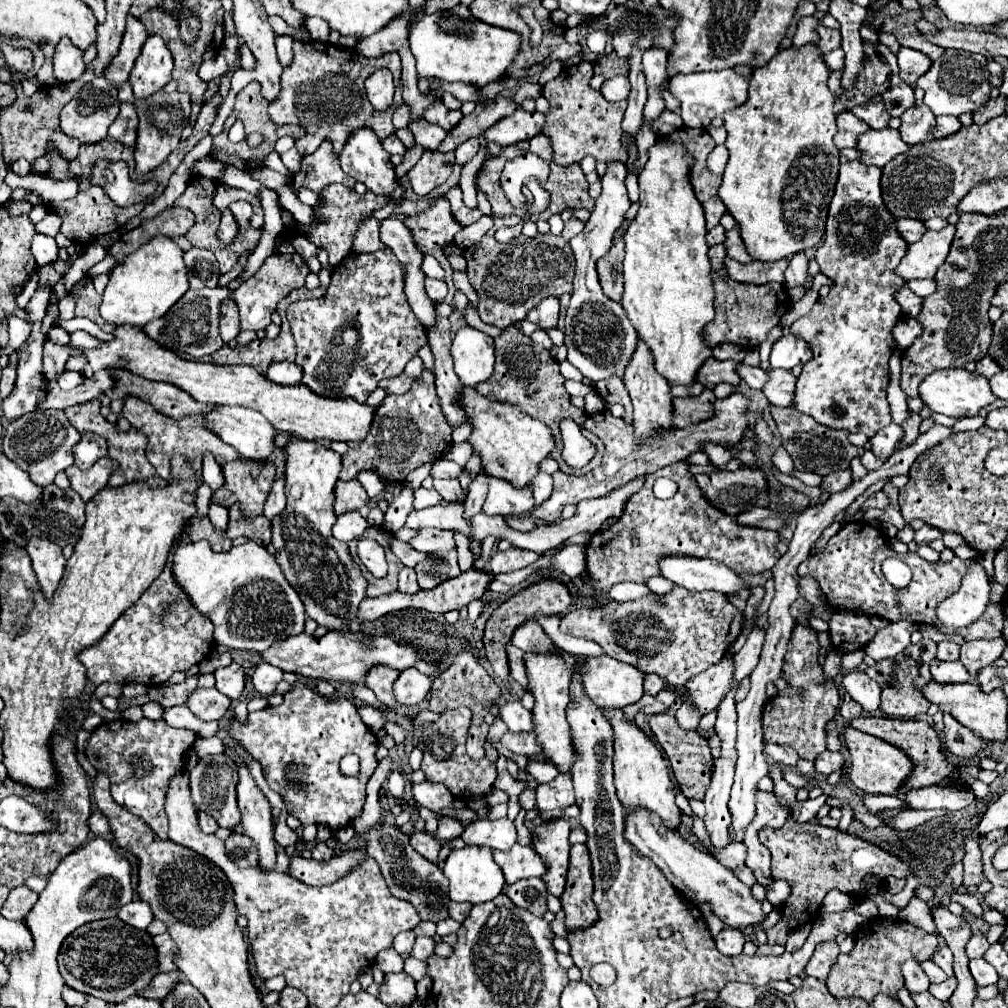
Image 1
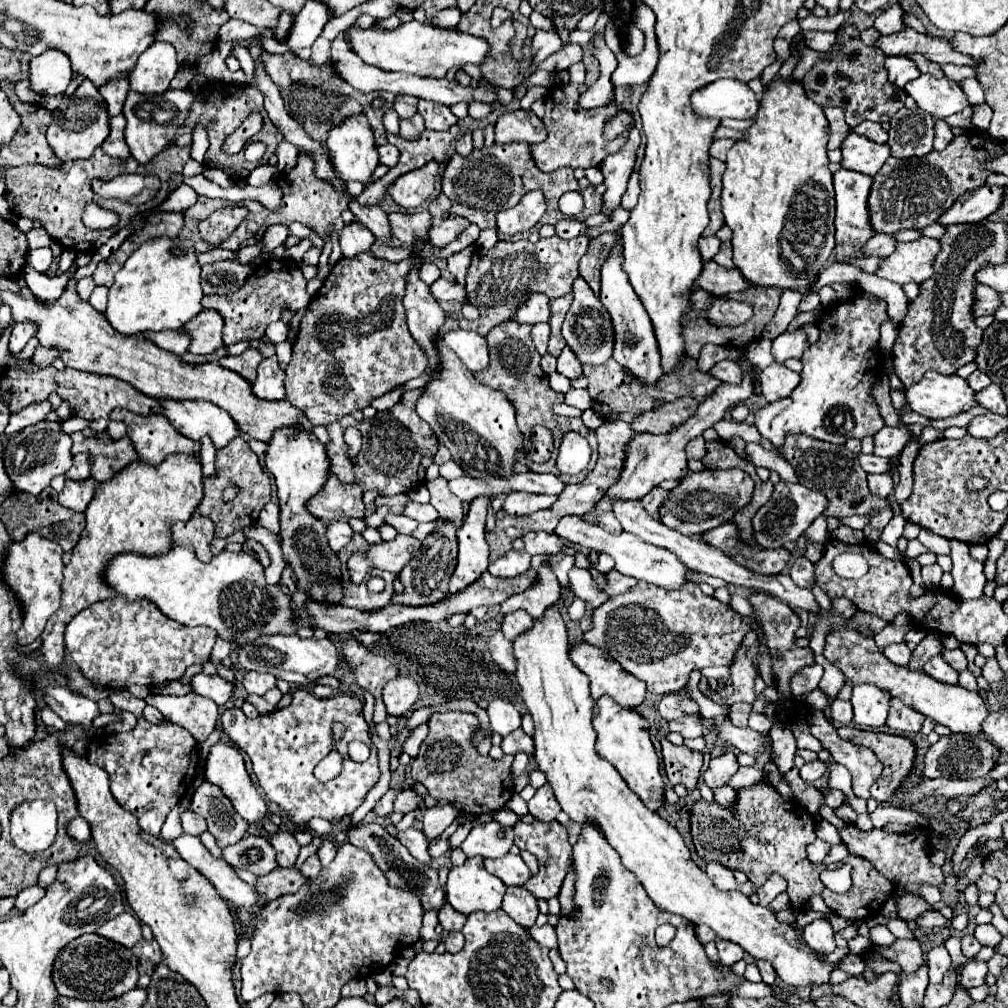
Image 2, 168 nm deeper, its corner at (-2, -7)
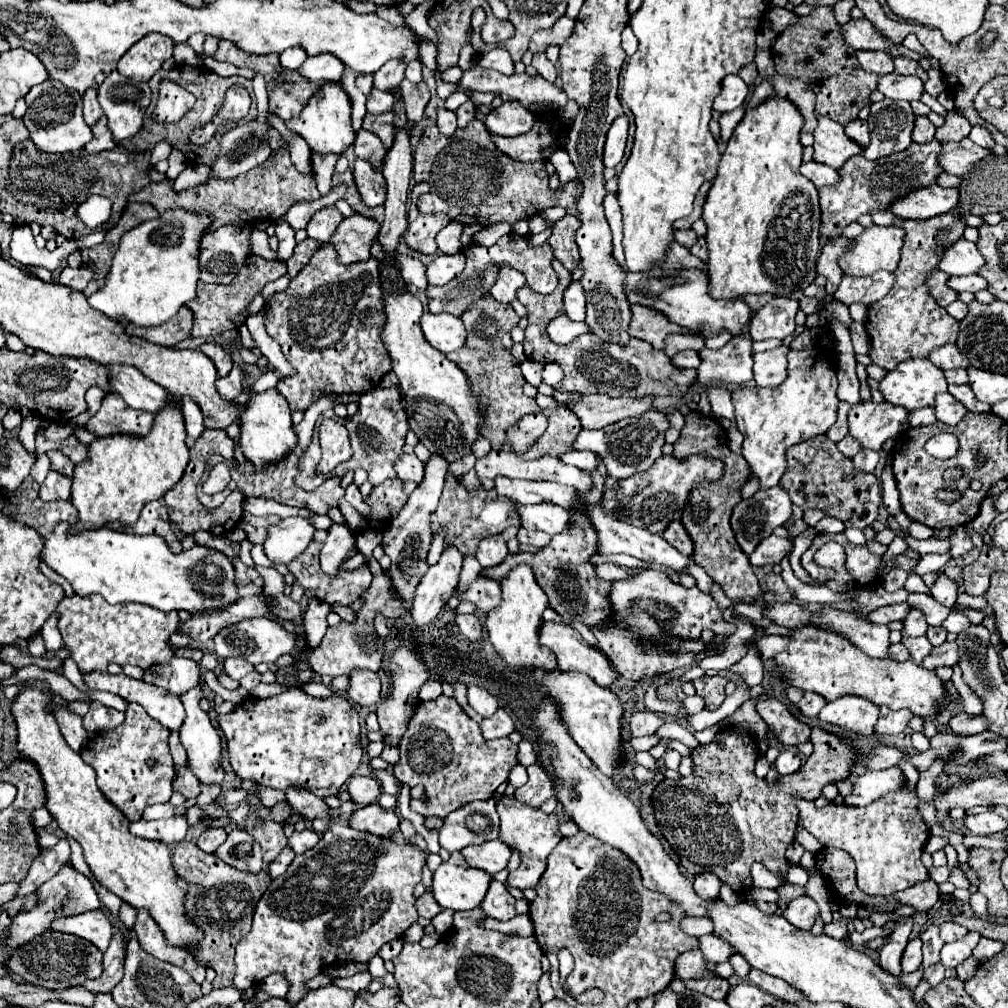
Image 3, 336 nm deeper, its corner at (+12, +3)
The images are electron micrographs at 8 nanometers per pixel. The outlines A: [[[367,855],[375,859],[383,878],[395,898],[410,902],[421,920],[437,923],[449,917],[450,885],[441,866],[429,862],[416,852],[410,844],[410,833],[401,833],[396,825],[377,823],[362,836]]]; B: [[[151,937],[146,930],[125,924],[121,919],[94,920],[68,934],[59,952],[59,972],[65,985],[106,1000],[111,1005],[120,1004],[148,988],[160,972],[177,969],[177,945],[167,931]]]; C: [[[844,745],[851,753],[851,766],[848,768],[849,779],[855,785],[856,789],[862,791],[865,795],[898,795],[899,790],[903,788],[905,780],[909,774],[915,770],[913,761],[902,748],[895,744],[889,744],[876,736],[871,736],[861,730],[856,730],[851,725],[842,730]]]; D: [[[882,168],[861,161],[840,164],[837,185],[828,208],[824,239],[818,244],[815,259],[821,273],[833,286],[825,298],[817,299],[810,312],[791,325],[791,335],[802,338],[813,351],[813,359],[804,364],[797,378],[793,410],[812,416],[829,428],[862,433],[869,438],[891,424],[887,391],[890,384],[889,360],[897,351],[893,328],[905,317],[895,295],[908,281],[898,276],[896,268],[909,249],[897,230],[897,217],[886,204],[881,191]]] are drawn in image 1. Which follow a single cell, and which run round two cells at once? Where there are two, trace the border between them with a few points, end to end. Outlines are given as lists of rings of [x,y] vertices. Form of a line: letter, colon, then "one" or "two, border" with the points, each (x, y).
A: one
B: two, border (153, 937), (152, 939), (157, 951), (157, 967), (159, 972)
C: one
D: one

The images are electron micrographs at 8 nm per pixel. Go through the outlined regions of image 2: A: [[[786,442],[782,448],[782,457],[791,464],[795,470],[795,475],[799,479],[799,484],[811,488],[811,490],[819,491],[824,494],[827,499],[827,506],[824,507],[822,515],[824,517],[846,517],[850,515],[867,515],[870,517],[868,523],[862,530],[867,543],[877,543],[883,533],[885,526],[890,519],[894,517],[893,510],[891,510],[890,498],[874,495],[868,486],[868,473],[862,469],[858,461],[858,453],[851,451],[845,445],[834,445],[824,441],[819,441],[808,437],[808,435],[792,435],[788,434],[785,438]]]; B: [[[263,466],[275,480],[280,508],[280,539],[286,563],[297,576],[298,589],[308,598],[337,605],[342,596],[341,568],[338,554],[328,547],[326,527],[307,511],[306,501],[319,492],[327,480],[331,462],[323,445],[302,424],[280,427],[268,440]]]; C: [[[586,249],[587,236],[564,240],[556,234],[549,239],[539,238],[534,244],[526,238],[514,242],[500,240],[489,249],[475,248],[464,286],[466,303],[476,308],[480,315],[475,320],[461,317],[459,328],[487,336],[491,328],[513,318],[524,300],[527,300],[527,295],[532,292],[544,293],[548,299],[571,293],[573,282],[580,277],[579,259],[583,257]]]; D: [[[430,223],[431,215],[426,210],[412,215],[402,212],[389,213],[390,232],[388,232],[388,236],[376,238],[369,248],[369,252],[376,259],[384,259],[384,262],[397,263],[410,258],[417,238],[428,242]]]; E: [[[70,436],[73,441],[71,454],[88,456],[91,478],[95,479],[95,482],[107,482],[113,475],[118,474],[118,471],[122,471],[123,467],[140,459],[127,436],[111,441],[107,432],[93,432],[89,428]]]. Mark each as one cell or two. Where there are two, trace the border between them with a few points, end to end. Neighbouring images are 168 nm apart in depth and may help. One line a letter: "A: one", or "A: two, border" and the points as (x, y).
A: one
B: one
C: one
D: one
E: one

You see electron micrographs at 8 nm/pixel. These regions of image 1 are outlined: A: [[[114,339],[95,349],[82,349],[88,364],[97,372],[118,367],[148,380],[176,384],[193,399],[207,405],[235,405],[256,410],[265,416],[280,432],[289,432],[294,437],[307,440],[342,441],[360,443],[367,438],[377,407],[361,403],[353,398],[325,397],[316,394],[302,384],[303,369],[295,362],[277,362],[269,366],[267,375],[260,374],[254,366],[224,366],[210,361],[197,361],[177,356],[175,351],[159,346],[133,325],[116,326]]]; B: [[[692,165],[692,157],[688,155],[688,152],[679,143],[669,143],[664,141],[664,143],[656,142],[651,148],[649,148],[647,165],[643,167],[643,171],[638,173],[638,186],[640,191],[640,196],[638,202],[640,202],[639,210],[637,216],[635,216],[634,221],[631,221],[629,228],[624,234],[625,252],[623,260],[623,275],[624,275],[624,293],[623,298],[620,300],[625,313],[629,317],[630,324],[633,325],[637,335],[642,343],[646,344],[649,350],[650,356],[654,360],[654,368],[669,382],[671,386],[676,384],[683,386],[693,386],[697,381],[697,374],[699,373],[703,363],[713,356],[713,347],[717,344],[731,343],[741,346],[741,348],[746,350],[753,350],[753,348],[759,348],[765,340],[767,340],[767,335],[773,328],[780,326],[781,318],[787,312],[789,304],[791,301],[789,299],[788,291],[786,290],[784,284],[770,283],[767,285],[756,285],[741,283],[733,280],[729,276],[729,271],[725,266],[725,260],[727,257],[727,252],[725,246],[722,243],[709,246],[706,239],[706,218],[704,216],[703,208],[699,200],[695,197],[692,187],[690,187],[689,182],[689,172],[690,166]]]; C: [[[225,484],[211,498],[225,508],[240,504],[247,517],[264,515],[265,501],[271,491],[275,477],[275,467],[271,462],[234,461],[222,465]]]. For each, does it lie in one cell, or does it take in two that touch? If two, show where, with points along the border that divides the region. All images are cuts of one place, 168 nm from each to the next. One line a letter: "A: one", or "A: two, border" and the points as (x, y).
A: two, border (265, 377), (277, 383), (289, 385), (300, 383)
B: two, border (710, 247), (708, 255), (714, 288), (714, 317), (703, 329), (703, 337), (712, 347)
C: one

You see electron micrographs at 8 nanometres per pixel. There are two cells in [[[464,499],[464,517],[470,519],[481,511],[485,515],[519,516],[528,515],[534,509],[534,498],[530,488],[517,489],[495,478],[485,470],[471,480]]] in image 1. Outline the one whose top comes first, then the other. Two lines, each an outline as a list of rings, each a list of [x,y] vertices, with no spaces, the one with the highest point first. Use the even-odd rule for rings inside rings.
[[[485,470],[479,472],[469,484],[469,492],[464,499],[464,517],[470,519],[474,514],[482,511],[483,503],[488,498],[488,486],[491,481],[490,473]]]
[[[491,477],[488,498],[483,503],[485,515],[519,516],[528,515],[534,509],[534,498],[530,488],[517,489],[502,480]]]

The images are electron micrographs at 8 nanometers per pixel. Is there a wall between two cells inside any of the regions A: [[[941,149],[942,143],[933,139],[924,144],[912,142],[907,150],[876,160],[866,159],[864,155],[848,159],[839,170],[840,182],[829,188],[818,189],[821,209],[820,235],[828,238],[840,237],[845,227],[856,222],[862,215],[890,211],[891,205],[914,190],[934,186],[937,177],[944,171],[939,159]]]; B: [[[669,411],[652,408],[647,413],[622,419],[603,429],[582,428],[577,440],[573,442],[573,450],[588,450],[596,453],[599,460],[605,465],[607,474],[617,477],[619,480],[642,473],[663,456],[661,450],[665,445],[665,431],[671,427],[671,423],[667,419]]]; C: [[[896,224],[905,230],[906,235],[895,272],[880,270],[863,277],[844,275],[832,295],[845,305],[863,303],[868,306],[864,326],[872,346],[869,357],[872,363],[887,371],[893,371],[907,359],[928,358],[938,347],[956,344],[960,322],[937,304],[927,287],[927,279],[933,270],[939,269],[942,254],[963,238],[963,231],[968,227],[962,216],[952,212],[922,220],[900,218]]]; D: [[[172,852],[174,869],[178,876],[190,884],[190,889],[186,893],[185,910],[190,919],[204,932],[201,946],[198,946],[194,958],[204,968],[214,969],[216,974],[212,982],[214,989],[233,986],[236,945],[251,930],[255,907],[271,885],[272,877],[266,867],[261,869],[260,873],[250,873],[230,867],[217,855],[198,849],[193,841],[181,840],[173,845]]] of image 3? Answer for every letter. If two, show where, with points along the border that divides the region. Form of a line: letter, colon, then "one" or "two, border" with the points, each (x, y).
A: one
B: one
C: two, border (894, 272), (895, 280), (893, 286), (879, 300), (868, 306)
D: one

